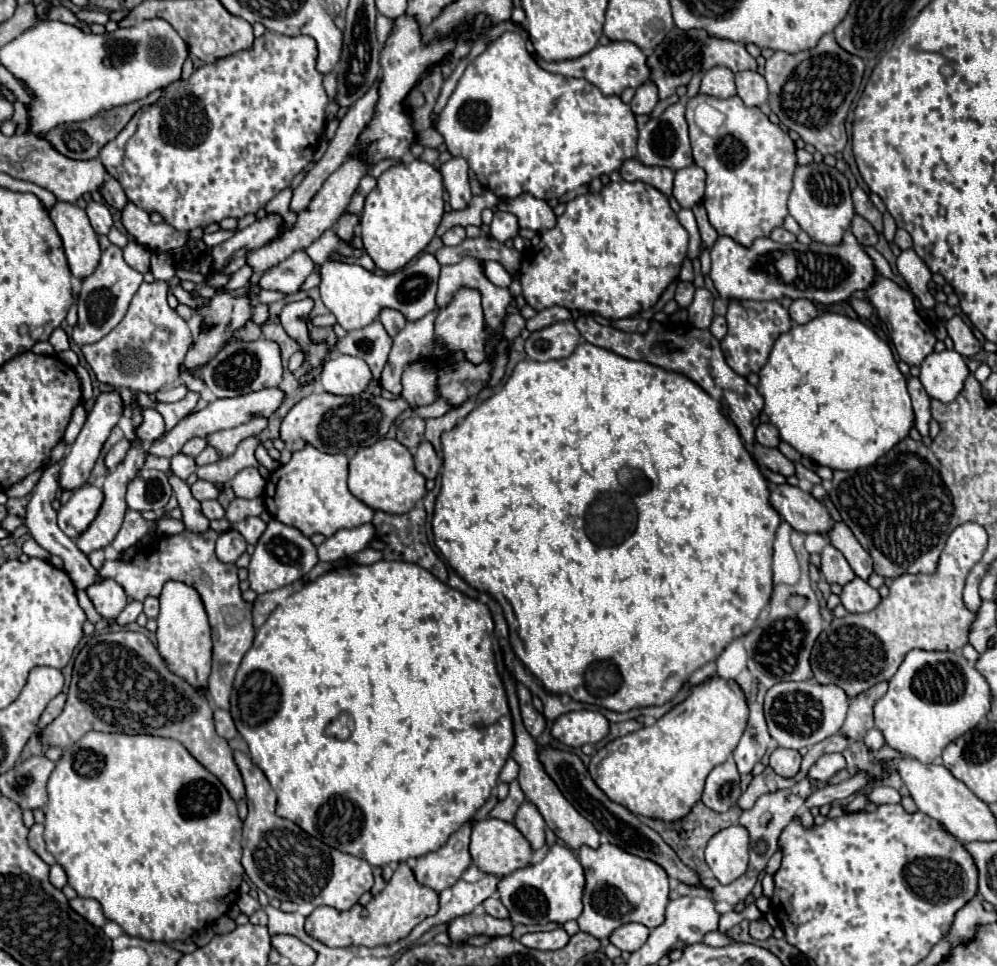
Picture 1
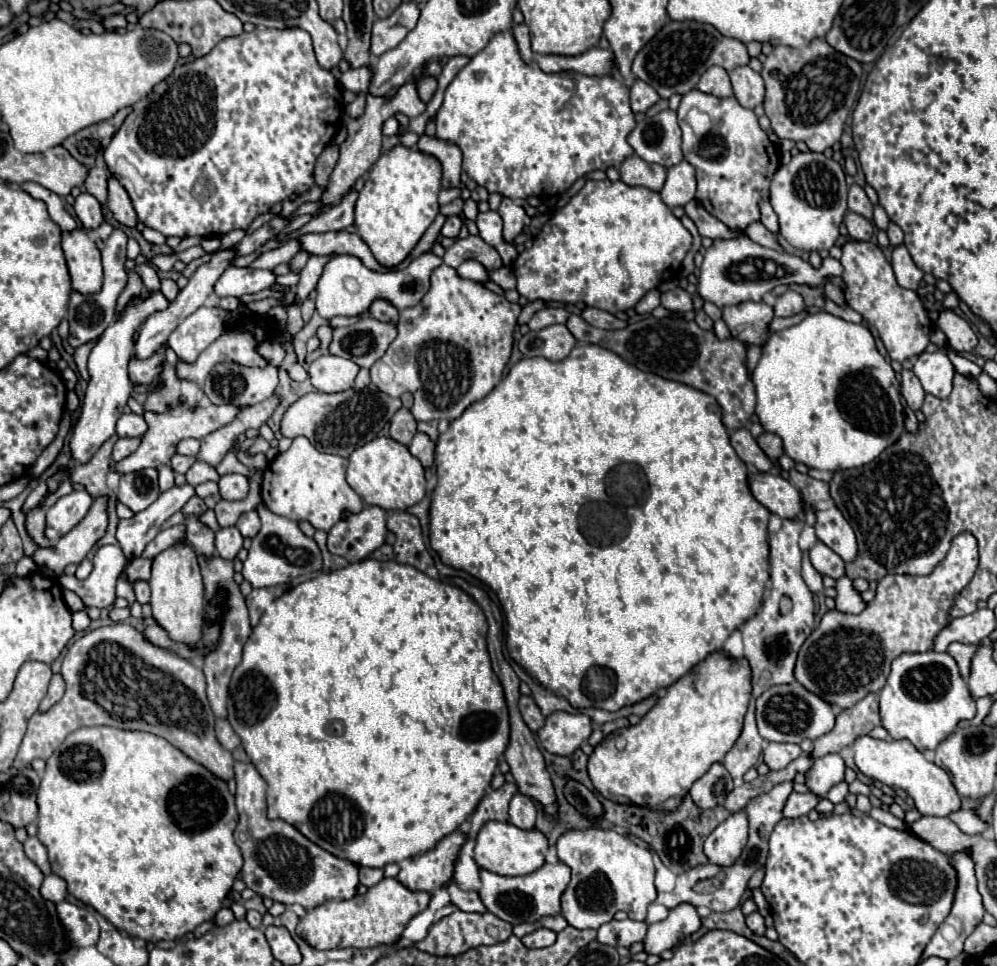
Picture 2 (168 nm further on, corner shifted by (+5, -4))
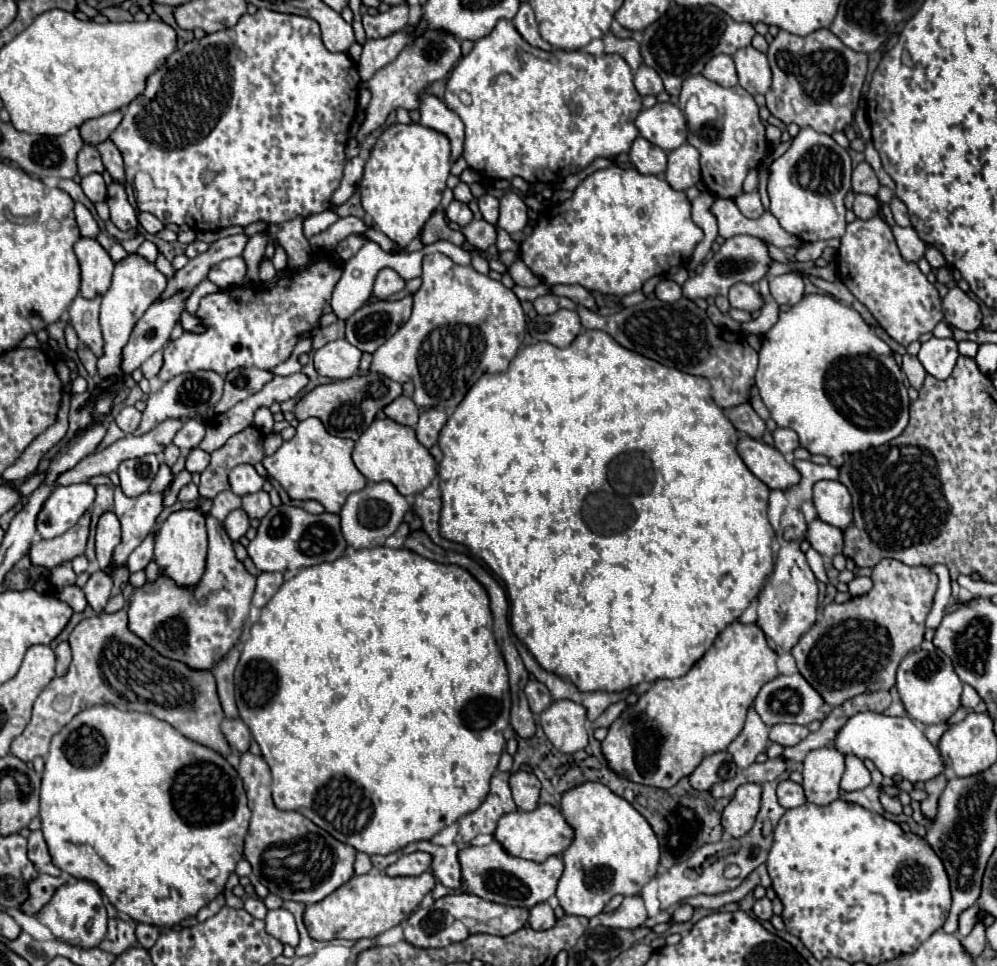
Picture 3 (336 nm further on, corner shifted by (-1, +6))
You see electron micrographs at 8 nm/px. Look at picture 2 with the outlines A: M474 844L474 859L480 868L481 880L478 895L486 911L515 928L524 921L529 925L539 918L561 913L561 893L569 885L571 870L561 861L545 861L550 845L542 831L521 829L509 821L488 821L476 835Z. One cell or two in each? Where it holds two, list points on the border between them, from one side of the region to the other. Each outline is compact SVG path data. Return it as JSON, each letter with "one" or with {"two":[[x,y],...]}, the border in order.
{"A":{"two":[[546,862],[532,872],[513,876],[498,874],[484,867],[480,868]]}}

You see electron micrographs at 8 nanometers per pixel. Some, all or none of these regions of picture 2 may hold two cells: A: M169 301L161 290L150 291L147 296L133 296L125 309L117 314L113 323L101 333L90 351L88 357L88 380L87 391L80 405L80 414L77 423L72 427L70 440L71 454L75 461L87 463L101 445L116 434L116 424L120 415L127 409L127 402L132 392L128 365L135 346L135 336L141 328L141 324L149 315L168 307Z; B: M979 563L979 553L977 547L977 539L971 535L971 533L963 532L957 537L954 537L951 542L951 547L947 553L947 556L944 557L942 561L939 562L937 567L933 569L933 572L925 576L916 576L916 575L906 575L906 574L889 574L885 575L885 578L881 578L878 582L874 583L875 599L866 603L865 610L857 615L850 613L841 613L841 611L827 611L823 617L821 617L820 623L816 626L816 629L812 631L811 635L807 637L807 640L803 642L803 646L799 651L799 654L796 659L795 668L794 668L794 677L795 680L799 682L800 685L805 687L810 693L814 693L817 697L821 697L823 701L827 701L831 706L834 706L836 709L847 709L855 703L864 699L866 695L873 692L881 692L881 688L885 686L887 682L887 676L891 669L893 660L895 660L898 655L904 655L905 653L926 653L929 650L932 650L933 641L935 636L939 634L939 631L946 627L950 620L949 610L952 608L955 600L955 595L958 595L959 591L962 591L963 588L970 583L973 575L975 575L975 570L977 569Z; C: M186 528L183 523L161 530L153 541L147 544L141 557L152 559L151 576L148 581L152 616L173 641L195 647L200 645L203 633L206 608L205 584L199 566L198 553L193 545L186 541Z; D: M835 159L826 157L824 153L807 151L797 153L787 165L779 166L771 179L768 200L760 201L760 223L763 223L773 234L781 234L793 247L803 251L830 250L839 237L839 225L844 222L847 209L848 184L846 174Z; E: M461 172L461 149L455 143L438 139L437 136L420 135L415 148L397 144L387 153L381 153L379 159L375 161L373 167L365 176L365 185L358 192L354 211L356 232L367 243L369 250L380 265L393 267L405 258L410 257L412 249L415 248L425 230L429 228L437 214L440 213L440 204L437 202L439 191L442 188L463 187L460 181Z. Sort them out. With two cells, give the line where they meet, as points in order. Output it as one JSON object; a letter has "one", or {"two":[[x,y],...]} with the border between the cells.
{"A":"one","B":"one","C":{"two":[[185,538],[175,540],[152,559]]},"D":{"two":[[768,199],[776,214],[778,232]]},"E":{"two":[[415,147],[428,154],[432,154],[437,159],[441,168],[442,187]]}}

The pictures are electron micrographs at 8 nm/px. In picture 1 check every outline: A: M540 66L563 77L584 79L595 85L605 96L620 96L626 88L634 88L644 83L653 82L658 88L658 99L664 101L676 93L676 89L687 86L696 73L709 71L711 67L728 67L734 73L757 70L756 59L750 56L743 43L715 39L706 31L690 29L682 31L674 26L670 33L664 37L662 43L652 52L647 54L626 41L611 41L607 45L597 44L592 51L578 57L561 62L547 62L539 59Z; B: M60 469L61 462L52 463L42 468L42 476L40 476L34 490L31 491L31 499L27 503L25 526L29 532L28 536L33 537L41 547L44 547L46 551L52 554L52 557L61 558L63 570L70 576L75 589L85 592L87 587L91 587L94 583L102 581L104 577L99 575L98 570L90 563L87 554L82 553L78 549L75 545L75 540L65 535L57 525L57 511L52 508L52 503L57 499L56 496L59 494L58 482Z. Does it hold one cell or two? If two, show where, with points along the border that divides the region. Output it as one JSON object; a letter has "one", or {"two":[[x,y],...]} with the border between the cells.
{"A":{"two":[[648,55],[646,64],[649,67],[652,81]]},"B":"one"}

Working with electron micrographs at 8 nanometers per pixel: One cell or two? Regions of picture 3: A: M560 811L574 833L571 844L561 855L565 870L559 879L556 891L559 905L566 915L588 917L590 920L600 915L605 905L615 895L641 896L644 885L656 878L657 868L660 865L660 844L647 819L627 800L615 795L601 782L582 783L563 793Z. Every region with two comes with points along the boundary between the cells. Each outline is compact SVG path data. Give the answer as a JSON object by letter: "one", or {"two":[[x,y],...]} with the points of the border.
{"A":"one"}

